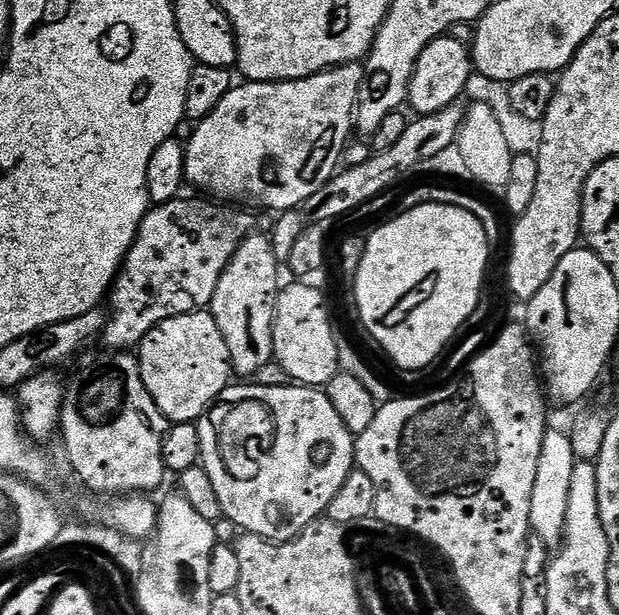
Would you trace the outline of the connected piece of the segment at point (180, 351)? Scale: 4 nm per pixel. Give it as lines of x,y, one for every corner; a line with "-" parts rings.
208,309
170,317
154,325
140,342
138,362
146,393
154,397
154,405
158,405
169,424
196,423
234,379
230,349
226,349
222,329
218,329

